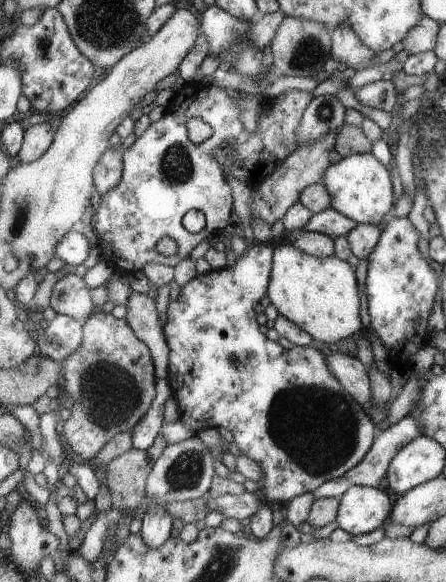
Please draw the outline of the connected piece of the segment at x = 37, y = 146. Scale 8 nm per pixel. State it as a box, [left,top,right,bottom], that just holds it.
[17,122,54,165]

